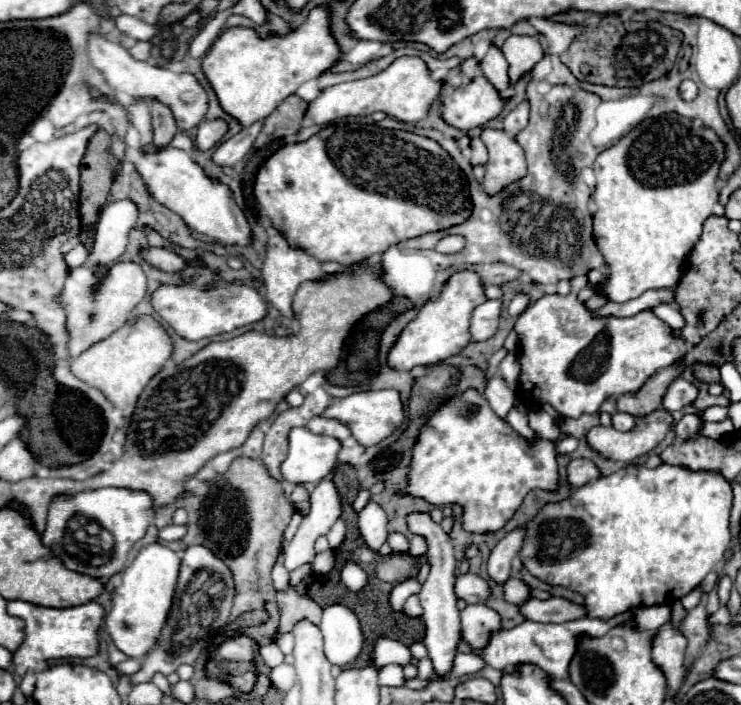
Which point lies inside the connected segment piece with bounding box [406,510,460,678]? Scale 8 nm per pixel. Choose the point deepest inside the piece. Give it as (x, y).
(442, 619)

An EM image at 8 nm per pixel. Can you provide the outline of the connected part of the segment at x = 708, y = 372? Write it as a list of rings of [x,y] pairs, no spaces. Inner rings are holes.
[[[696,364],[696,366],[692,366],[692,370],[704,382],[710,382],[710,384],[720,382],[720,374],[718,374],[716,366],[700,366],[700,364]]]

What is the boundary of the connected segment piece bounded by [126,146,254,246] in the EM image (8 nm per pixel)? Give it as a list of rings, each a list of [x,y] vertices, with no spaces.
[[[172,146],[162,150],[128,150],[126,160],[134,162],[138,174],[146,182],[152,196],[174,210],[192,230],[220,240],[228,246],[250,246],[254,240],[252,226],[246,214],[238,208],[232,190],[206,174],[206,170],[194,160],[192,152],[182,152]]]

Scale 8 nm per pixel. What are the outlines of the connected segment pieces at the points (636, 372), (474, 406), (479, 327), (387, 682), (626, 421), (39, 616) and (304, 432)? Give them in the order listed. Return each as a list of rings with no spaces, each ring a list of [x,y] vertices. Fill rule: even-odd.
[[[576,276],[570,280],[570,292],[566,296],[560,294],[546,294],[534,304],[530,304],[516,320],[516,334],[520,338],[518,344],[518,360],[522,364],[522,398],[528,406],[536,408],[540,400],[550,402],[558,412],[566,418],[578,418],[584,412],[598,412],[600,404],[608,396],[622,396],[630,392],[638,392],[644,382],[656,374],[660,368],[678,362],[688,346],[682,338],[674,336],[674,330],[662,322],[652,310],[642,310],[630,318],[616,318],[616,316],[594,316],[592,310],[586,308],[584,302],[578,300],[578,292],[588,286],[586,276]]]
[[[466,390],[462,394],[456,394],[438,412],[434,412],[426,422],[426,426],[420,430],[418,442],[414,446],[408,492],[414,496],[422,496],[436,506],[458,502],[464,506],[464,514],[460,518],[464,530],[494,532],[514,516],[516,508],[522,504],[524,496],[530,490],[540,488],[546,492],[556,492],[560,486],[558,480],[560,474],[558,474],[554,442],[540,440],[534,446],[530,446],[518,432],[512,430],[508,422],[500,420],[492,412],[488,402],[476,390]]]
[[[486,300],[474,310],[470,324],[470,334],[474,342],[488,340],[496,334],[500,324],[500,312],[502,312],[502,300]]]
[[[390,664],[378,670],[378,683],[380,686],[399,687],[404,685],[405,676],[401,666]]]
[[[614,412],[612,414],[612,426],[616,430],[630,430],[634,426],[634,418],[630,414],[624,414],[624,412]]]
[[[12,600],[8,602],[8,614],[18,616],[26,622],[26,638],[12,656],[12,666],[20,676],[24,676],[30,668],[36,668],[44,660],[90,658],[98,654],[98,630],[106,616],[104,606],[98,602],[88,602],[70,608],[46,608],[26,600]]]
[[[292,428],[288,434],[288,442],[288,458],[282,464],[282,476],[292,484],[318,484],[338,464],[338,452],[342,448],[342,442],[338,438],[320,436],[310,432],[308,428]]]

